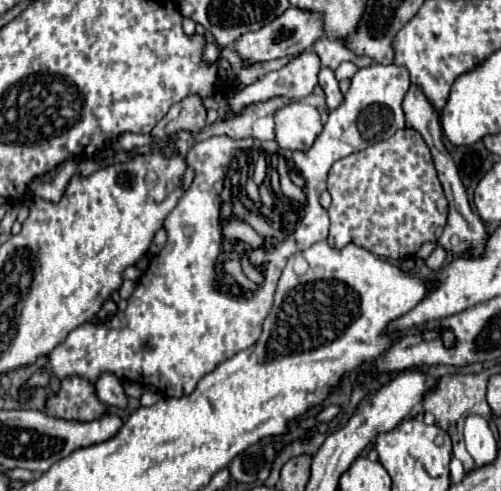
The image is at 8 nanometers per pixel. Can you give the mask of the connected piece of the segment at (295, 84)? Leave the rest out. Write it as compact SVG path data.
M305 50L301 52L299 56L295 56L289 64L285 64L281 70L275 70L275 72L269 72L265 74L263 78L259 78L257 82L245 86L243 90L239 90L235 96L231 96L227 100L227 108L229 112L225 114L225 118L233 118L237 116L243 108L251 106L251 104L257 104L257 102L265 102L265 100L271 100L275 96L287 96L287 98L293 98L293 100L301 100L305 96L309 96L317 84L317 74L319 74L319 68L321 68L321 62L319 62L319 56L313 52L313 50Z

